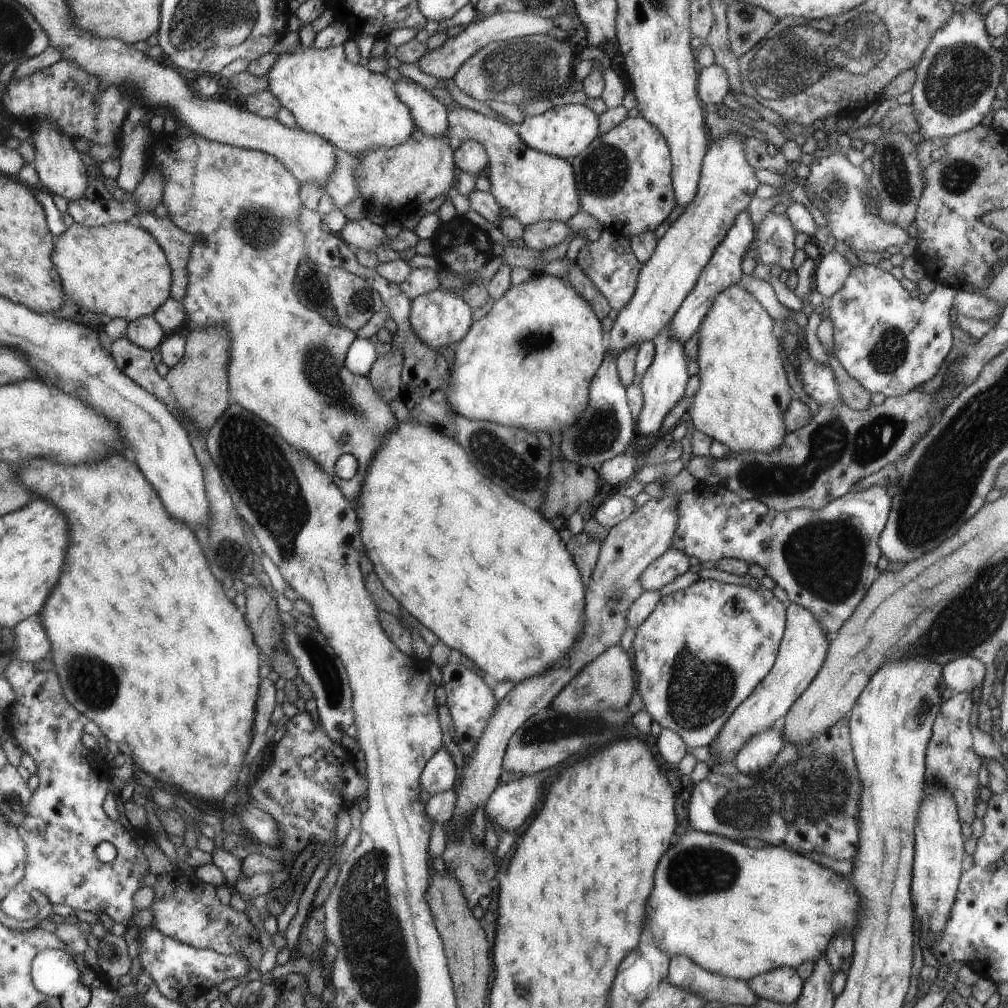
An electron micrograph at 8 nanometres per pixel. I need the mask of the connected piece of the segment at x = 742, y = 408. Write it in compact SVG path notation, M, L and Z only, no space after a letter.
M740 284L736 286L728 286L725 288L714 300L714 304L710 306L708 314L706 314L701 327L698 330L698 354L696 362L699 366L698 376L700 378L699 390L692 396L692 404L690 409L686 412L686 417L689 418L693 424L694 430L700 430L714 441L726 444L730 449L729 452L734 454L740 454L740 452L772 452L772 450L778 450L781 447L782 442L786 438L786 423L785 416L786 411L789 410L790 400L790 384L788 384L788 376L786 376L786 370L784 370L784 364L780 360L780 354L778 354L778 340L776 340L776 334L774 334L774 322L772 318L768 316L768 312L754 300L754 295L744 289Z

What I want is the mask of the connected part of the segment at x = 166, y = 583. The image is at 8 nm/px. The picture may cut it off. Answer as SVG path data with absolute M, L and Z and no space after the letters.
M114 454L114 456L110 456L110 460L106 458L106 460L98 462L98 464L80 464L80 466L60 466L60 464L54 464L54 462L50 462L50 460L36 460L36 462L32 462L30 466L24 466L22 478L24 478L24 482L26 482L30 488L34 488L38 494L40 494L40 486L54 486L54 488L48 490L44 496L50 498L52 502L56 502L60 508L64 508L64 512L68 512L68 518L70 518L70 522L72 522L72 546L70 546L70 558L68 558L68 560L72 560L72 562L68 564L68 568L66 568L66 572L64 572L62 584L54 590L54 594L52 594L48 602L46 602L43 611L44 626L46 626L48 636L50 636L50 640L52 640L52 654L54 654L54 658L56 658L56 668L58 668L56 672L61 676L66 696L68 696L70 702L74 704L82 714L85 714L90 721L94 721L99 725L99 728L108 739L118 742L118 744L122 746L123 753L134 756L134 764L136 764L140 770L146 772L146 774L152 776L157 783L175 793L178 792L182 794L190 801L197 803L197 805L207 806L207 804L198 804L198 800L202 800L202 802L222 802L224 796L236 786L236 782L238 782L238 772L240 772L240 768L242 768L242 764L244 764L244 758L246 758L244 752L248 752L250 742L252 742L254 716L256 716L256 700L258 700L258 686L260 686L260 672L258 672L258 668L260 668L260 652L258 652L258 650L261 648L257 647L253 629L250 628L249 622L246 622L244 614L242 614L242 612L238 610L238 606L224 594L222 584L214 578L215 573L210 572L211 565L209 564L209 560L206 560L207 556L202 554L202 548L200 548L196 536L192 534L190 526L186 526L186 524L182 524L182 522L178 522L178 520L172 520L172 518L166 514L162 502L160 502L158 496L156 496L156 490L154 490L154 488L150 486L150 482L144 478L144 474L136 468L136 464L134 464L132 460L128 460L126 456L120 456L120 454Z

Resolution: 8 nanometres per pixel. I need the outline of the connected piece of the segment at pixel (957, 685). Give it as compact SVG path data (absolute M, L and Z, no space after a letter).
M960 656L944 666L942 680L955 694L959 692L979 692L984 683L986 665L974 657Z

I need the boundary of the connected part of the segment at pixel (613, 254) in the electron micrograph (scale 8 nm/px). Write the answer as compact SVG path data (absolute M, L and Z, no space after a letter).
M603 229L598 240L587 241L586 245L580 248L576 261L589 275L590 280L608 298L609 304L613 305L614 310L620 311L630 302L637 290L638 277L643 264L633 252L618 253L613 248L613 243L616 241L618 238L614 234Z

